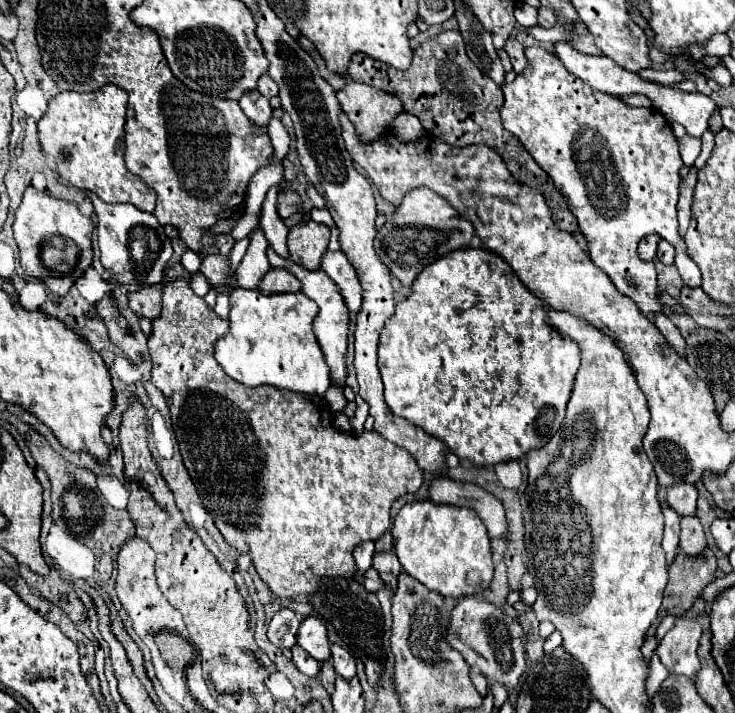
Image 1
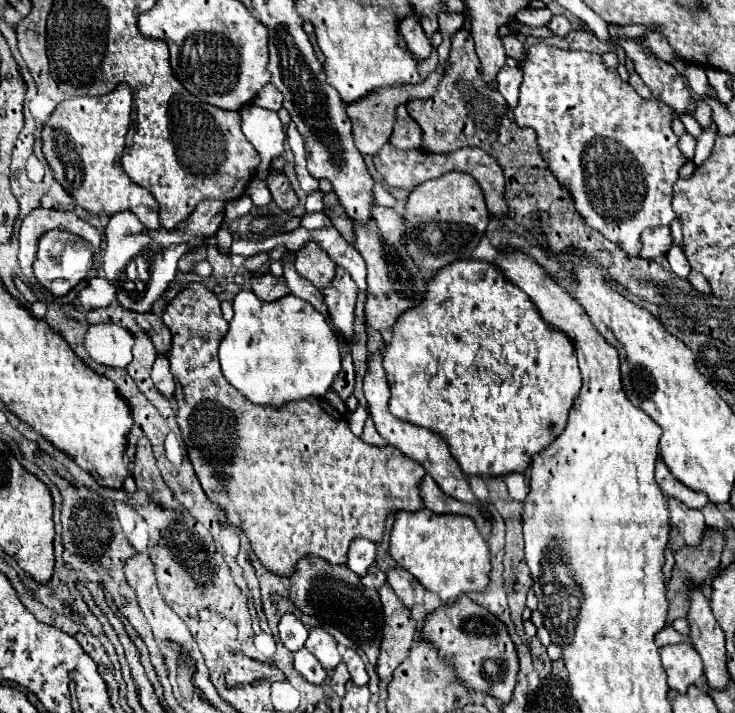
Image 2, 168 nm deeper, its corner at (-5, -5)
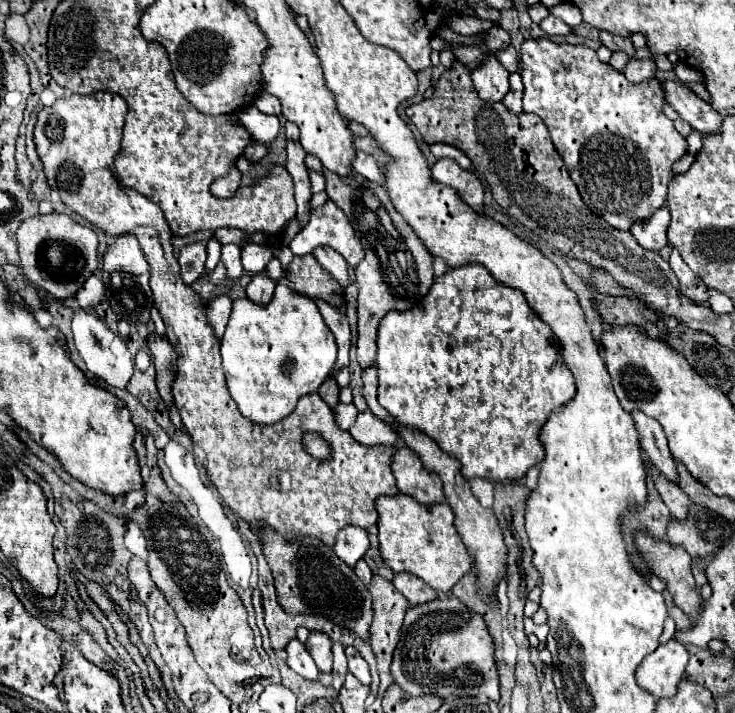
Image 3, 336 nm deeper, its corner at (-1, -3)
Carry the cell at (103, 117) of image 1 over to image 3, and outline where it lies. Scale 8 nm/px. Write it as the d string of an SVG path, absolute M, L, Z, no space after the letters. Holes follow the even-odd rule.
M96 92L90 96L70 94L60 100L56 100L52 106L42 108L38 112L38 122L34 128L34 144L38 158L44 166L44 174L48 180L48 186L56 190L62 198L62 202L72 208L76 214L92 222L94 226L102 228L110 236L122 236L122 234L134 234L140 242L140 248L150 264L150 288L154 292L154 304L166 324L168 340L174 346L178 354L178 374L172 384L172 394L176 400L178 414L182 418L182 424L186 426L192 442L204 450L208 456L206 472L210 480L214 482L216 490L220 492L222 500L244 520L260 524L270 524L276 532L282 532L284 538L292 540L298 532L320 538L326 546L332 548L336 534L346 524L360 526L368 530L376 524L376 510L374 502L378 496L392 496L398 492L396 480L390 470L390 460L396 446L362 446L358 444L350 432L340 430L332 422L332 410L324 400L318 396L318 392L312 392L300 398L300 403L292 416L286 416L280 424L256 424L250 422L240 414L236 408L236 402L232 400L226 378L222 374L222 358L220 358L220 342L214 338L212 328L206 320L206 306L200 302L200 296L182 282L180 278L180 264L172 254L172 232L168 232L168 224L164 220L164 214L152 200L146 196L140 196L132 188L124 188L114 172L114 156L120 150L122 140L122 126L126 116L126 102L122 96L114 92ZM306 430L318 430L330 444L332 444L332 456L326 462L314 460L308 456L302 448L302 434Z

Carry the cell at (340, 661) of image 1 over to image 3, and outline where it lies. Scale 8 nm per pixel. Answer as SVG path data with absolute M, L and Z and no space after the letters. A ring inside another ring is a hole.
M348 646L348 648L346 648L346 656L348 656L348 670L350 670L364 686L368 686L368 684L370 684L370 670L368 670L366 660L358 654L358 650L356 650L354 646Z

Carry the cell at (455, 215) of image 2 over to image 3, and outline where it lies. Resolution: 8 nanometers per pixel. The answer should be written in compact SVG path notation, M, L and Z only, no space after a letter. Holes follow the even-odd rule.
M442 158L432 166L432 176L436 182L452 186L454 190L458 190L462 200L468 206L472 206L474 210L482 208L484 184L474 172L460 168L452 158Z

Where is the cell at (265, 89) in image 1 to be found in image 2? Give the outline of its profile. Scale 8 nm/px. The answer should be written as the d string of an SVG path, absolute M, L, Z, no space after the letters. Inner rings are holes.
M266 84L260 94L254 98L254 102L262 108L268 108L268 110L280 110L282 108L282 94L280 90L276 90L272 84Z

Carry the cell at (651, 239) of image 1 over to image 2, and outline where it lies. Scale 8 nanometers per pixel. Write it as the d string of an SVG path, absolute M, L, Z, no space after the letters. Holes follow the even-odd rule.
M652 228L646 230L646 234L642 236L642 254L640 258L644 260L654 260L658 256L664 256L672 246L672 236L670 236L670 228Z

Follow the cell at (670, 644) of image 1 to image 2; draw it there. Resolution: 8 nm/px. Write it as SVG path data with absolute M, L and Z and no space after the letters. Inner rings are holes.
M690 642L668 644L660 648L660 660L668 674L668 686L684 694L688 686L698 682L702 674L702 658Z

